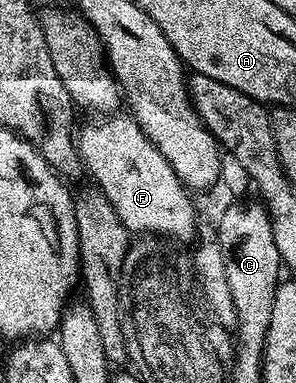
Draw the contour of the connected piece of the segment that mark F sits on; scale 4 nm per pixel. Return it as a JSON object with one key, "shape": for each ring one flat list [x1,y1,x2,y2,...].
{"shape":[[117,112,111,116,100,116,96,122,88,122,84,127,78,130,78,149,80,151,80,161,83,169,88,170,91,181,114,204,114,212,118,212,118,220,133,235,136,236,156,236,152,234,161,234,164,238,173,238,176,242,191,243,197,237,198,216,196,208,192,204,188,188,180,181,179,176,174,172,174,168,150,144,150,140,140,130,140,125,132,119,131,116,125,116]]}

